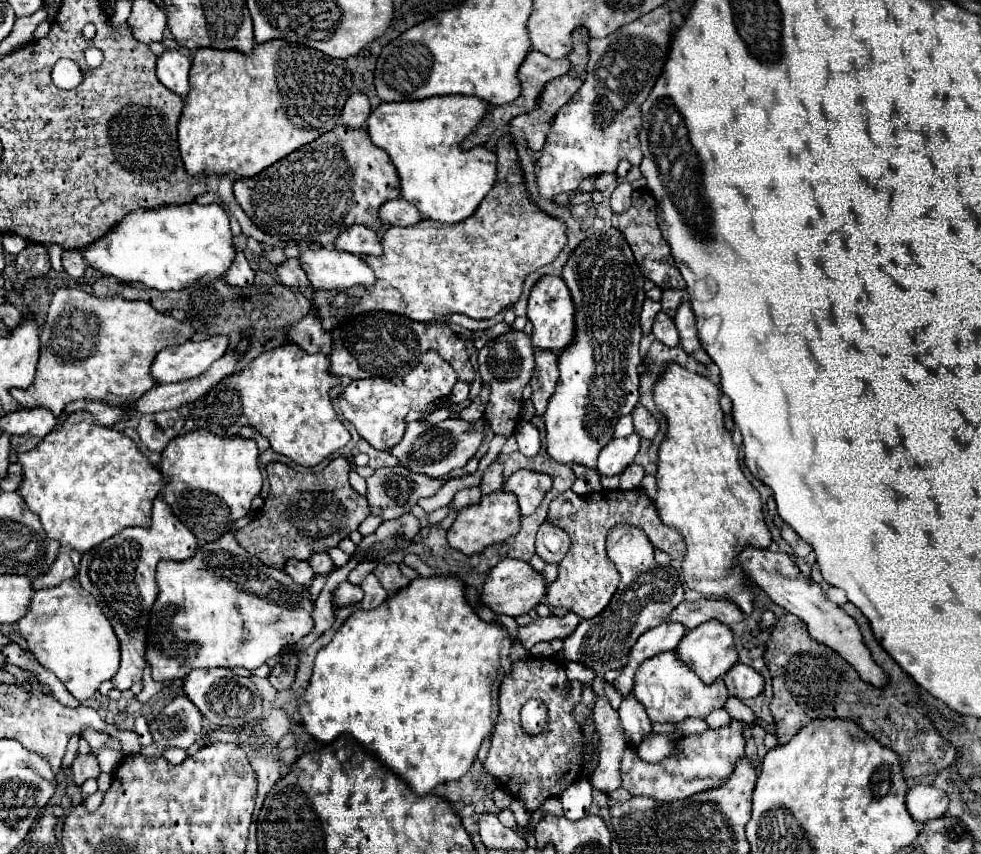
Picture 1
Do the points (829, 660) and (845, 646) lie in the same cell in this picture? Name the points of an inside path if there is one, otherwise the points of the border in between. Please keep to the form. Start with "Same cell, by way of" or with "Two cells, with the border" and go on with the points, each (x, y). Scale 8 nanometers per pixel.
Two cells, with the border (807, 628), (809, 635), (815, 641), (839, 653), (849, 665), (853, 666), (853, 669), (856, 669), (859, 677), (866, 681)

